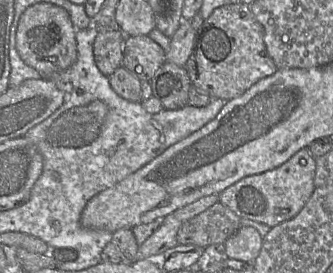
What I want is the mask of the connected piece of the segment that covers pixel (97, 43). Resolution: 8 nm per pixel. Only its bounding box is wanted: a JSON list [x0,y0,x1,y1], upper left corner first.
[93,30,125,77]

